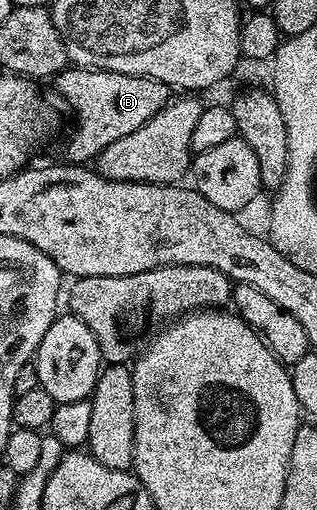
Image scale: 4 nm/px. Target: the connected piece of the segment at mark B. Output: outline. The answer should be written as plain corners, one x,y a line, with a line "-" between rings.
67,67
56,78
58,93
70,104
74,112
74,130
66,141
65,160
71,165
86,165
93,162
99,151
108,147
108,143
116,143
124,135
136,131
136,127
144,127
152,115
164,108
171,100
171,86
160,83
151,77
137,77
136,75
124,75
107,69
88,69
85,67

